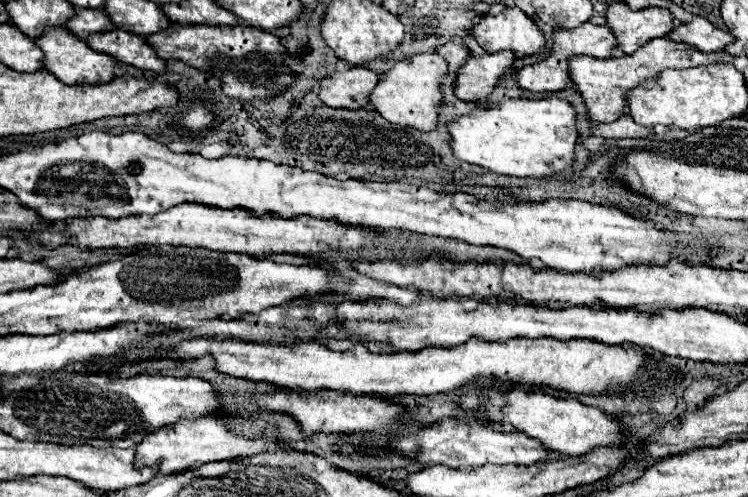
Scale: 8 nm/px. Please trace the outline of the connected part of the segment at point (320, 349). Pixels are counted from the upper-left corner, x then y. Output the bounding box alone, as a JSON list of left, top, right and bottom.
[162,337,646,395]

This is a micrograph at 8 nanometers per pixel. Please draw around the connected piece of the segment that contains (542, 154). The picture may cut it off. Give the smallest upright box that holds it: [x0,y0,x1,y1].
[446,95,578,177]

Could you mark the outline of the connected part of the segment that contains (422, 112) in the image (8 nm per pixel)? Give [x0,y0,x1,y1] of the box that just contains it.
[370,53,448,131]

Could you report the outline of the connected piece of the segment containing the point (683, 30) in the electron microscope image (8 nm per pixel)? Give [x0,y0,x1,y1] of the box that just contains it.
[666,17,732,53]

